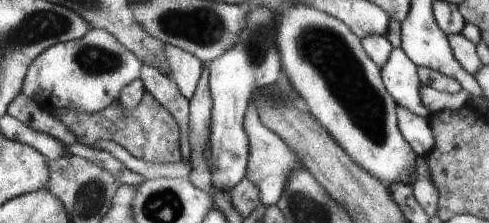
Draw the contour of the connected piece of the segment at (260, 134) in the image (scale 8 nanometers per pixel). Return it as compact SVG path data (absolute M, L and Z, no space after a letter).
M254 100L247 106L243 127L250 143L250 158L246 176L259 186L262 204L266 206L277 205L294 171L306 169L306 167L301 161L301 157L284 142L284 139L264 128L264 125L260 123L259 110Z

